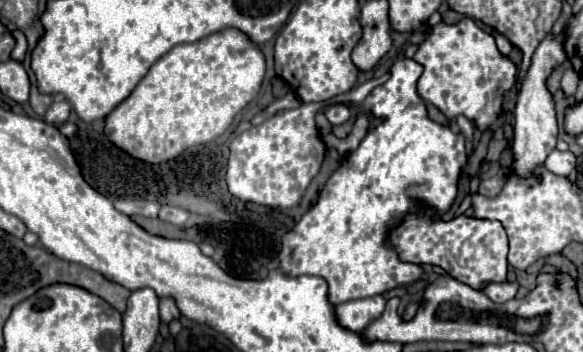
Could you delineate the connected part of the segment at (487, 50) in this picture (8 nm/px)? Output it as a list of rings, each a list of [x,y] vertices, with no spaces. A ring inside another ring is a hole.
[[[461,18],[457,24],[437,24],[431,28],[431,36],[425,38],[425,42],[419,44],[413,60],[417,64],[423,64],[423,74],[417,80],[417,92],[423,100],[431,102],[437,106],[447,118],[455,118],[457,114],[465,114],[469,120],[473,120],[481,130],[491,128],[495,130],[503,122],[503,112],[501,112],[501,100],[505,90],[509,90],[515,84],[517,68],[515,64],[503,56],[497,46],[495,38],[481,30],[471,18]]]

